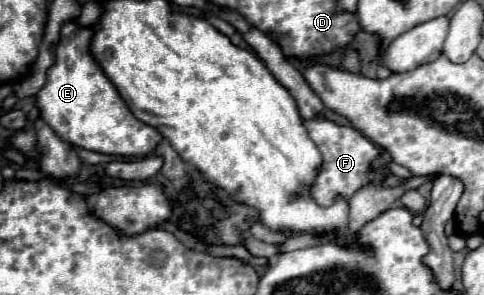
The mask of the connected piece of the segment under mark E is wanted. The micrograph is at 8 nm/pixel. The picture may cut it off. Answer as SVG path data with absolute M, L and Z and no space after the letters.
M73 21L63 23L55 47L55 63L47 71L45 85L35 95L41 119L63 141L75 147L121 157L147 157L163 137L157 129L145 125L129 111L115 85L97 65L89 47L93 33L93 27L81 27Z

